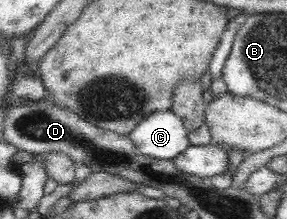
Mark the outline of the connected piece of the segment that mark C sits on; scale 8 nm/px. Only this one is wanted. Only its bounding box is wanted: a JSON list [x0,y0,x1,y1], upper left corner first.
[129,110,190,161]

